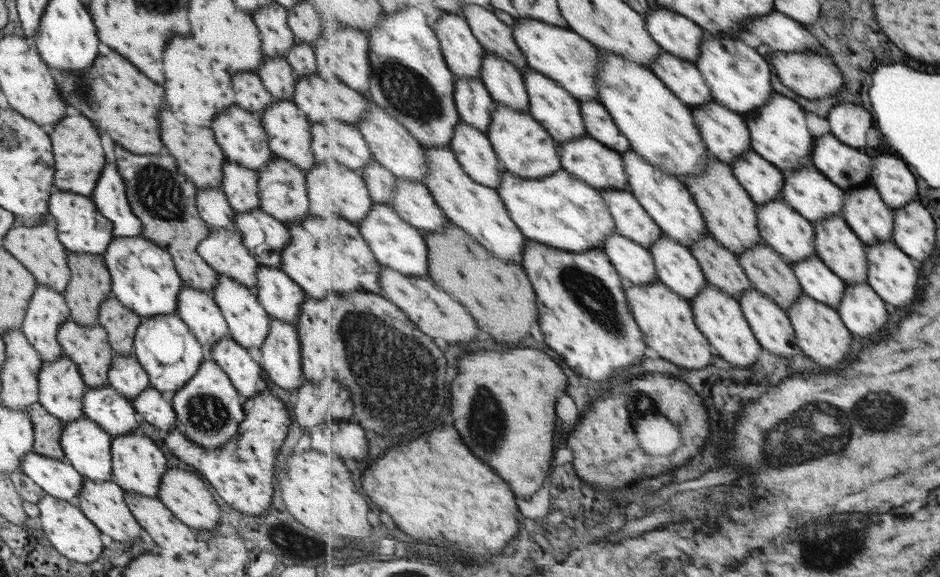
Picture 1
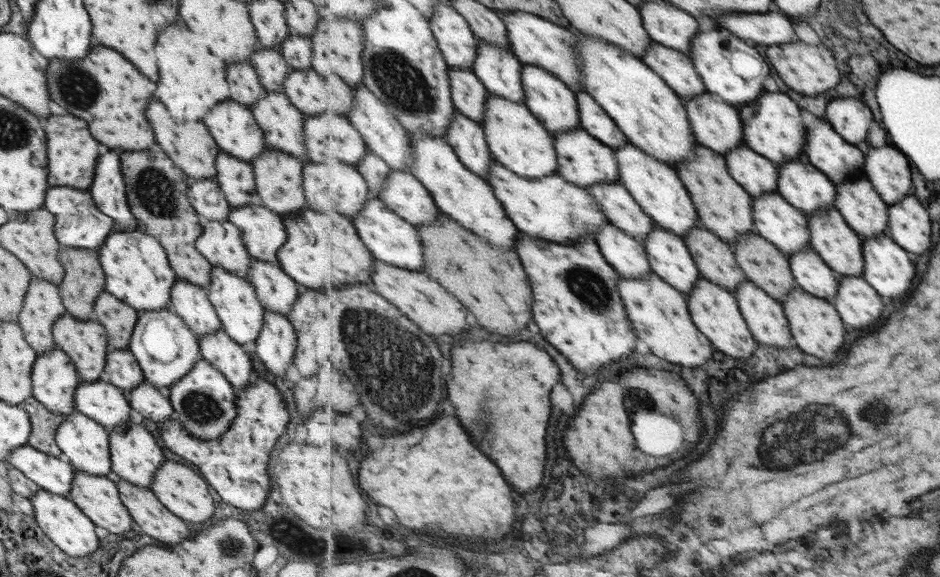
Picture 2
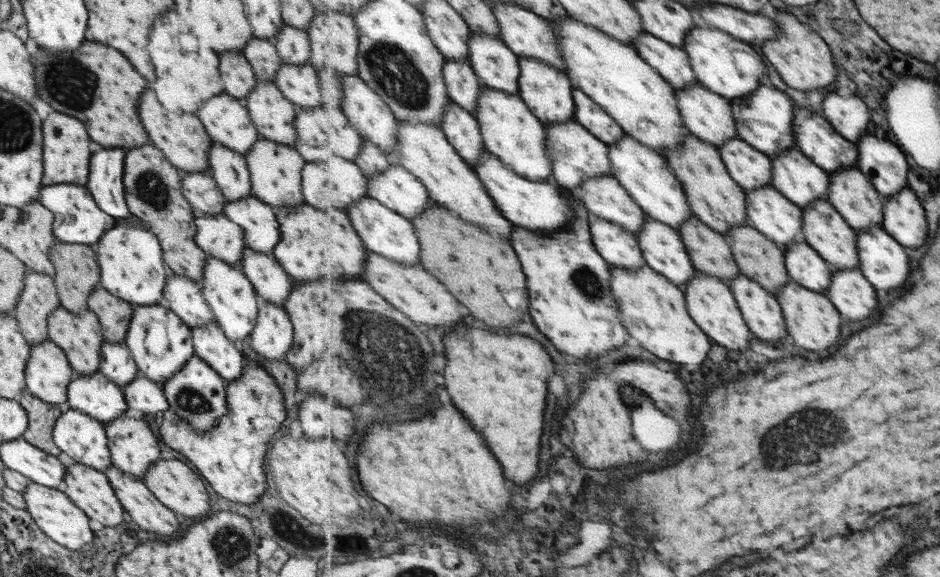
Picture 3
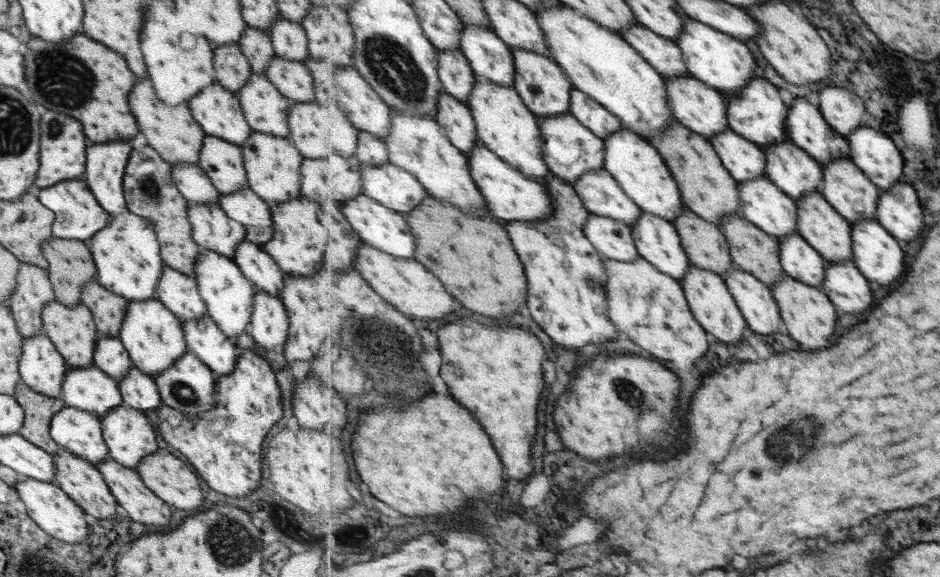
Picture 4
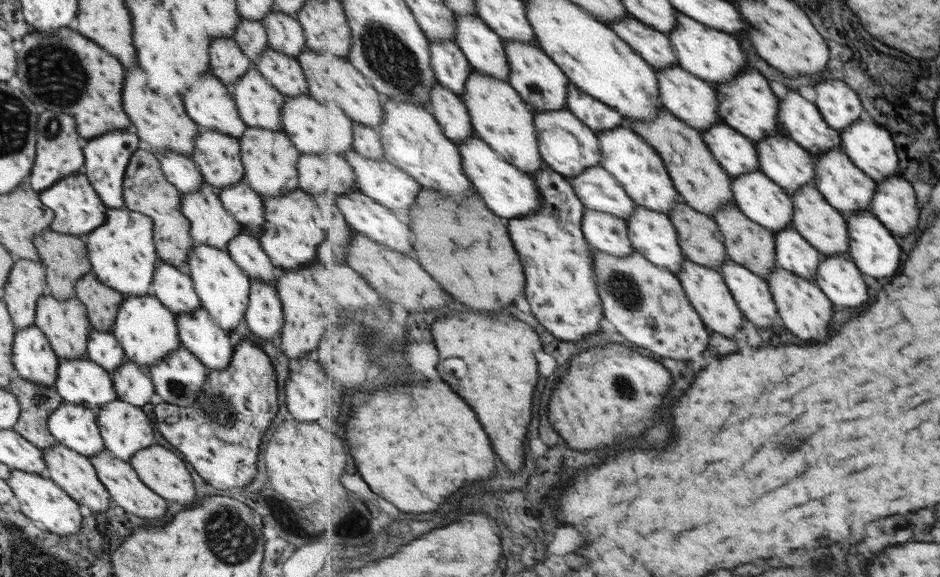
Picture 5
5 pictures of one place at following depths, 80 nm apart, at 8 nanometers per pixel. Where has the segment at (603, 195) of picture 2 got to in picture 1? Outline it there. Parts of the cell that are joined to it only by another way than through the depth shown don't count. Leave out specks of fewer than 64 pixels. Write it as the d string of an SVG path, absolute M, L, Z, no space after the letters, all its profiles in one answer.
M603 189L600 193L608 203L619 234L641 243L649 250L663 236L662 228L631 190Z

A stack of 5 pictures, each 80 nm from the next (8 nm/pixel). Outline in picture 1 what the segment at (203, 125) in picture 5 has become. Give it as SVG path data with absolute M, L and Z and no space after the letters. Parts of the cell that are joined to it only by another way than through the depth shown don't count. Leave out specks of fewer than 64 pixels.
M231 104L231 106L223 108L212 118L210 128L214 134L215 143L227 161L235 162L256 172L273 156L266 141L265 129L262 127L258 116L243 110L241 107Z

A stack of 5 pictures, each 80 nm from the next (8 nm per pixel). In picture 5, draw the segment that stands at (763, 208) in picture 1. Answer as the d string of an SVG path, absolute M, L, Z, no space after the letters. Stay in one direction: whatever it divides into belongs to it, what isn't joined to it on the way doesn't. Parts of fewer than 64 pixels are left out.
M763 171L734 177L732 189L739 208L761 226L779 232L793 227L794 204L791 194Z

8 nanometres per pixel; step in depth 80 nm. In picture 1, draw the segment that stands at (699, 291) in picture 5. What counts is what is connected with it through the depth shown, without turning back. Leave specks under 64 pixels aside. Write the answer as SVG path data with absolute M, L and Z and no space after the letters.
M708 284L705 290L695 299L691 300L694 317L701 332L712 343L713 348L731 364L739 368L747 368L761 356L762 344L757 340L748 318L745 318L744 310L739 299L721 292L715 286Z

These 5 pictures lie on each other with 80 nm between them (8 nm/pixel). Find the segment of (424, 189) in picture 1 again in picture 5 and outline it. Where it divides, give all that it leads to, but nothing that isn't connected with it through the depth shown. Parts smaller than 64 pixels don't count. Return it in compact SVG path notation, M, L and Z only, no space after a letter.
M356 151L343 155L357 175L357 188L390 209L411 209L423 188L417 179L387 160L376 161Z

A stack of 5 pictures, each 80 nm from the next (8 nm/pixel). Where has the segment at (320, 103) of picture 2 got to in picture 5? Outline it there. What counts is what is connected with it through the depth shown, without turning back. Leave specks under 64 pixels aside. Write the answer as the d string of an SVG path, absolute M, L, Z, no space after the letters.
M267 47L258 54L254 64L251 62L251 66L257 69L261 77L282 95L287 97L308 95L305 77L293 56L275 52Z

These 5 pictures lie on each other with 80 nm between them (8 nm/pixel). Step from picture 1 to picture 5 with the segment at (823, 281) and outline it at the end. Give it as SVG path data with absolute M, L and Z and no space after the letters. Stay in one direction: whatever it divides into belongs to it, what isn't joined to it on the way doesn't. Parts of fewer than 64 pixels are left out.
M795 226L776 232L776 263L815 282L823 254Z

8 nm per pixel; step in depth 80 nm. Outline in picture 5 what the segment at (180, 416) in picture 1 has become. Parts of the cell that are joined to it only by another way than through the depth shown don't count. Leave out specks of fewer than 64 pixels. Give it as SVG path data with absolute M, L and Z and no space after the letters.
M181 346L143 369L161 402L182 407L192 407L206 377L202 362Z

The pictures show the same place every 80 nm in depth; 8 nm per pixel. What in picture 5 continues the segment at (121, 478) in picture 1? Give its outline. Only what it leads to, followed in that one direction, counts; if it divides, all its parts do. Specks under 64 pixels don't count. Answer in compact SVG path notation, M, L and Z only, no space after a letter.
M115 399L95 413L103 446L113 456L129 462L136 450L155 444L149 420L139 407Z

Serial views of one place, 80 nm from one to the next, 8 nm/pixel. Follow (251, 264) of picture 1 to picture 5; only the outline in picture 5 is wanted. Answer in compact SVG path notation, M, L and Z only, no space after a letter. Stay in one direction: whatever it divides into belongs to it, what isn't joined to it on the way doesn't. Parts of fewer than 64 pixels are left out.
M205 181L196 191L180 195L180 211L188 220L194 244L226 250L226 242L239 234L241 224L220 203L214 187Z

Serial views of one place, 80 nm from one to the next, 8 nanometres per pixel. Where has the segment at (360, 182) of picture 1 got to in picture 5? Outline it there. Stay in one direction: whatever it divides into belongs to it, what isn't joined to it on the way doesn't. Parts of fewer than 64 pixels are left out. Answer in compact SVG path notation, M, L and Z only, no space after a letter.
M299 154L296 160L298 188L313 196L339 196L359 190L353 166L342 155Z

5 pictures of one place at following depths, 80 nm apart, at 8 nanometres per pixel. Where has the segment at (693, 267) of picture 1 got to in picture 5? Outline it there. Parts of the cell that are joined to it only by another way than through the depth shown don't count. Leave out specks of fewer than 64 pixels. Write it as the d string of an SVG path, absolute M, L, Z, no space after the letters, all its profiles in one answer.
M637 205L635 213L627 221L628 233L636 251L657 266L678 275L687 256L681 248L670 215Z

